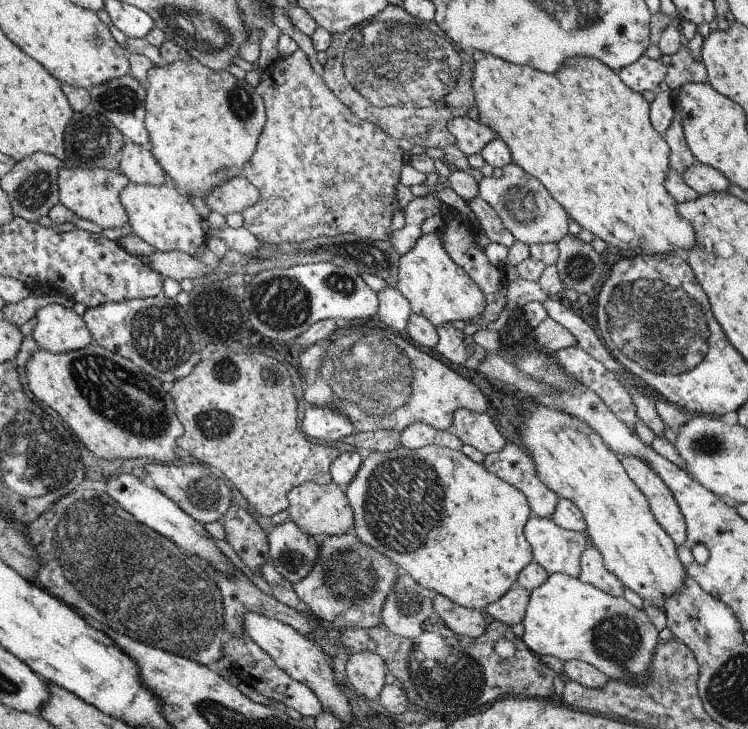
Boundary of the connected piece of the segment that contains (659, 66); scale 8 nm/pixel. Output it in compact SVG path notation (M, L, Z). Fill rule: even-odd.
M642 55L630 66L619 70L618 76L626 86L637 93L652 90L655 94L658 94L660 92L658 86L664 80L666 71L666 66L660 59L656 60Z

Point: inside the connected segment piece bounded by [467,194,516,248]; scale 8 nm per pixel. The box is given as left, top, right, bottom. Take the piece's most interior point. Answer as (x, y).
(490, 223)

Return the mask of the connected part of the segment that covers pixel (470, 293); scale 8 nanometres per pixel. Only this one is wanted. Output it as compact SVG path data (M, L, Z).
M441 233L423 234L399 260L397 289L410 303L412 313L427 318L435 327L462 320L482 317L486 306L485 294L472 277L450 258L445 251Z

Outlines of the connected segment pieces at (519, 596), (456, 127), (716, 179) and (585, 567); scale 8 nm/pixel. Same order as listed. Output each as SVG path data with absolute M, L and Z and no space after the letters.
M514 583L502 598L489 604L484 613L489 619L503 622L511 627L513 624L520 624L524 620L530 595L531 591Z
M464 115L447 122L447 129L456 139L456 144L466 155L480 153L497 134L485 124Z
M698 161L688 167L681 177L699 195L722 193L728 189L729 184L732 184L719 170Z
M594 545L583 550L580 569L578 577L583 583L595 586L615 597L623 596L625 584L605 567L602 554Z

